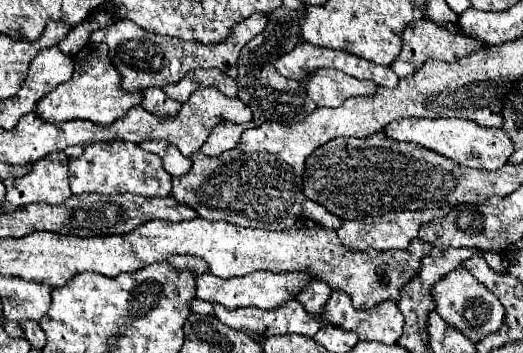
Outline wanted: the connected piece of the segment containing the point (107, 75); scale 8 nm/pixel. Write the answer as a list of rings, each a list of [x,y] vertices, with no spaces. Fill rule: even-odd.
[[[90,41],[86,47],[82,47],[74,55],[72,79],[62,83],[60,87],[56,87],[46,97],[42,97],[36,103],[34,113],[44,123],[64,123],[70,119],[88,119],[88,121],[94,121],[100,125],[110,125],[112,121],[120,119],[126,113],[126,109],[140,105],[140,99],[142,99],[142,91],[122,93],[118,89],[118,83],[120,83],[120,75],[108,59],[106,43]]]

